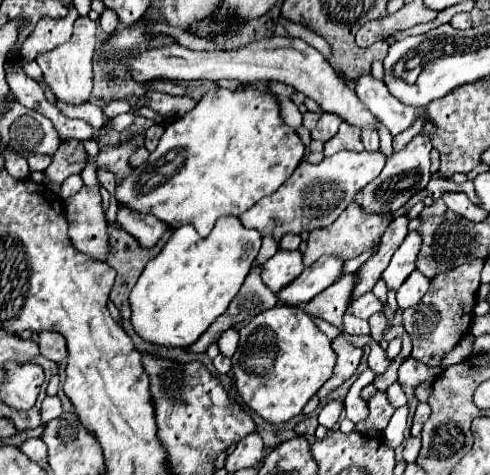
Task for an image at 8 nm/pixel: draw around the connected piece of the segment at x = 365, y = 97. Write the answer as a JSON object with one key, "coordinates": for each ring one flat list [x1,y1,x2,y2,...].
{"coordinates":[[363,75,357,79,357,97,361,103,381,119,381,123,391,131,391,135,399,135,405,127,411,127,419,117,415,107,403,105,397,101,383,81,375,79,373,75]]}

